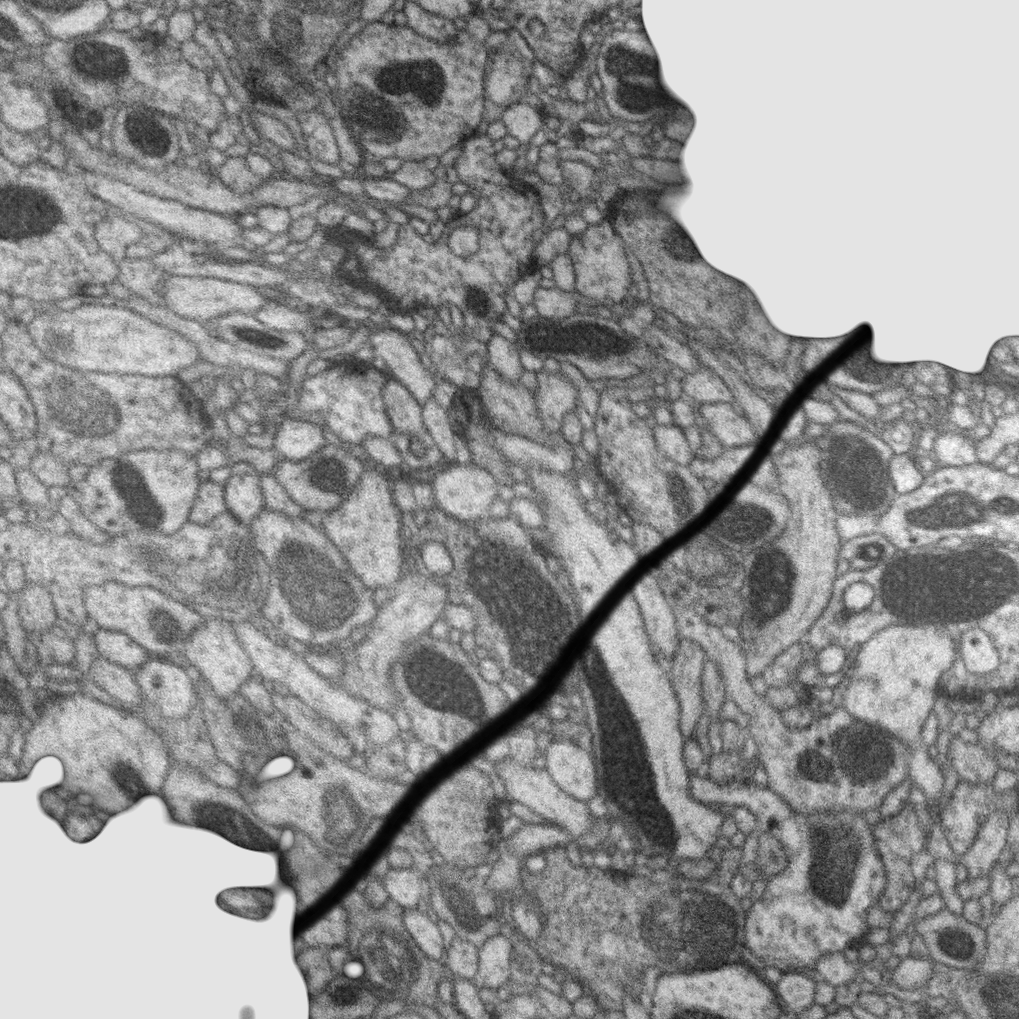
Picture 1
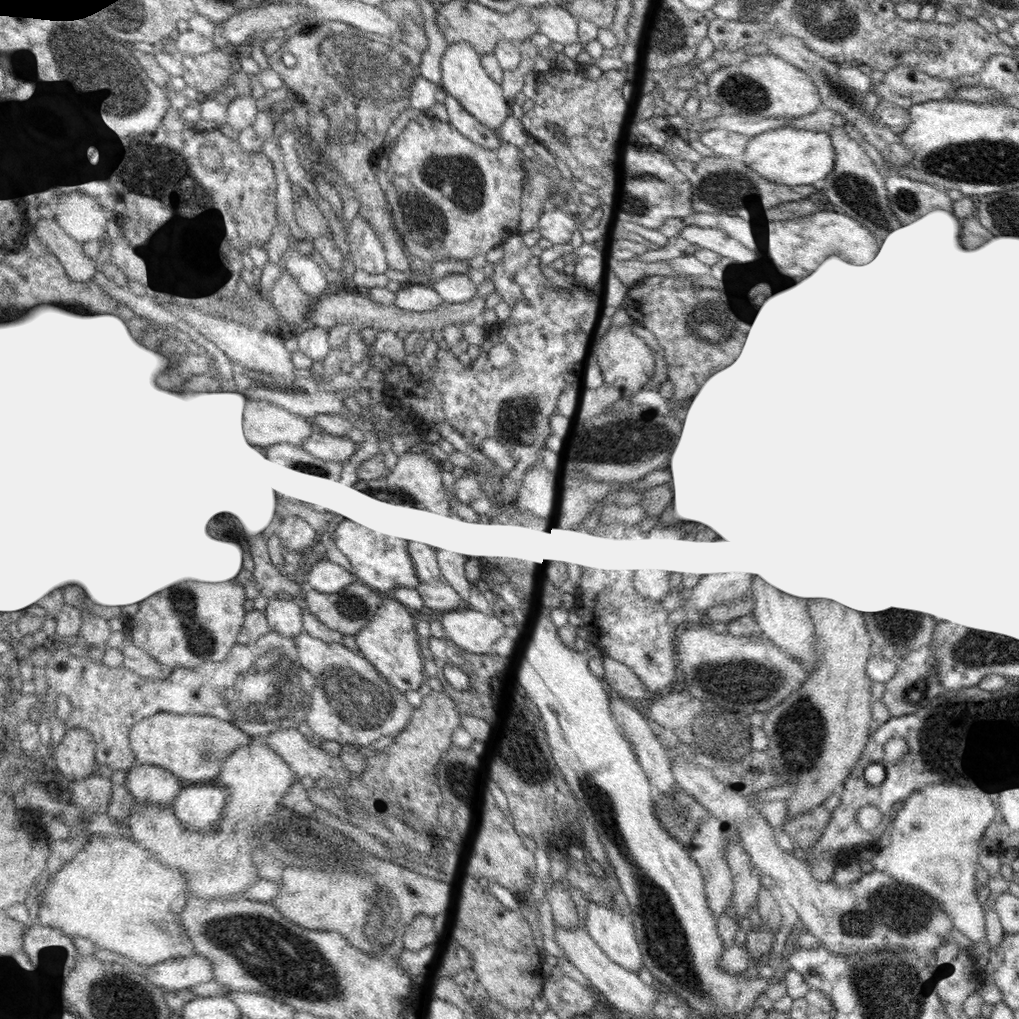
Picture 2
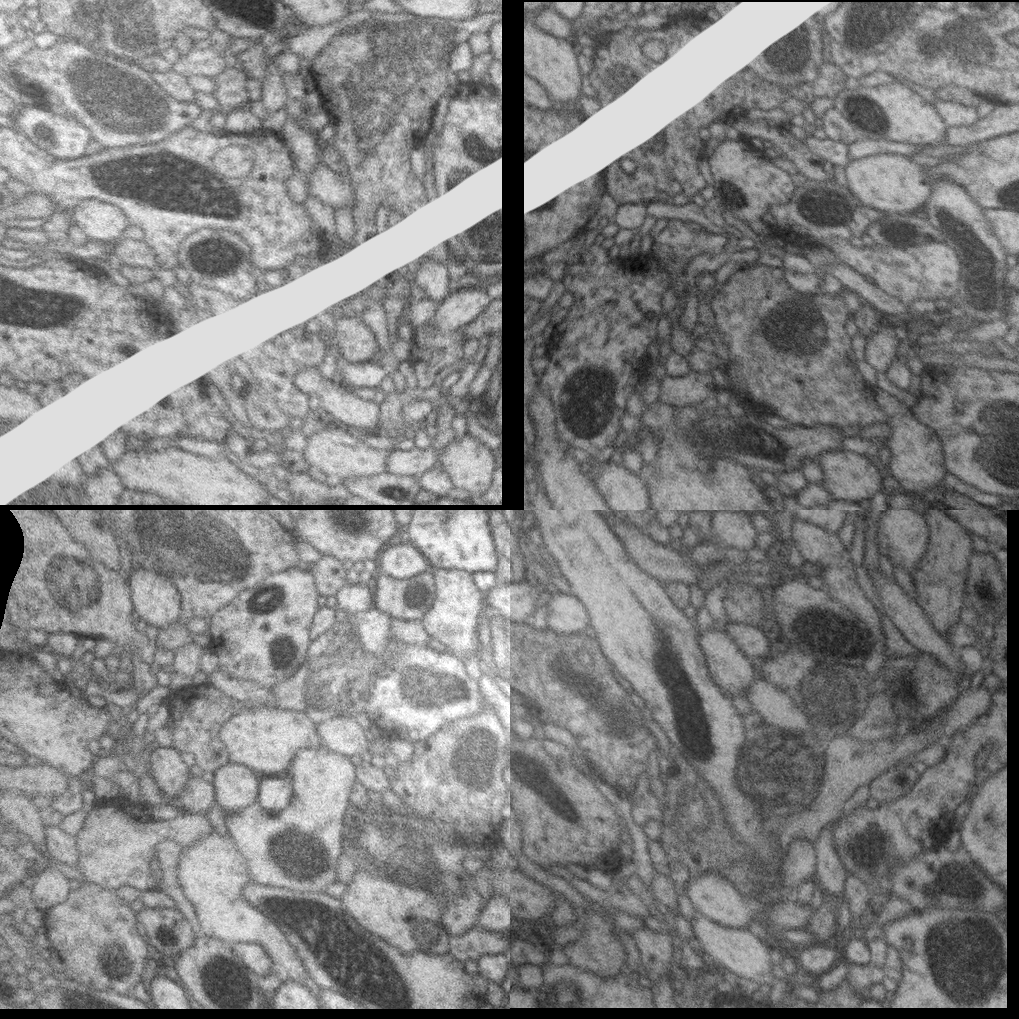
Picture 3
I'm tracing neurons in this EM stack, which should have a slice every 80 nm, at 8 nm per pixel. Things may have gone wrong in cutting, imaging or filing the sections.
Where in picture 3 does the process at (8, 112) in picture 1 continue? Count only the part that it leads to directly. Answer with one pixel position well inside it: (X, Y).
(104, 221)

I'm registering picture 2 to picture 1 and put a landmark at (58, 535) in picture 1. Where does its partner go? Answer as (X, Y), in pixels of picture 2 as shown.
(109, 668)

